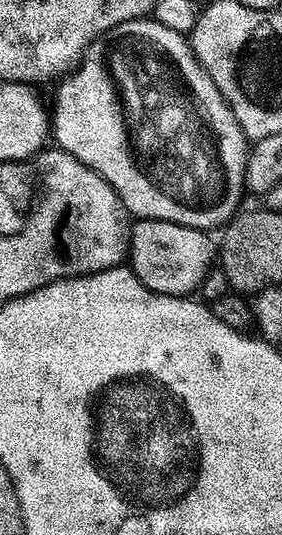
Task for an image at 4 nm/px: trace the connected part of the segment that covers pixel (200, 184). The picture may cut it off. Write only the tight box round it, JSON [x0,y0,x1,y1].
[51,16,251,232]

